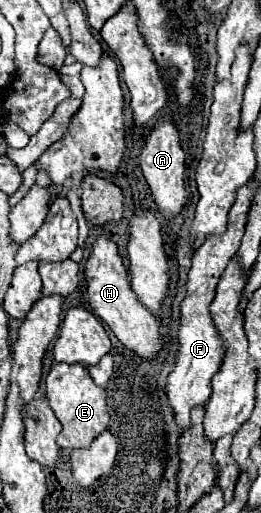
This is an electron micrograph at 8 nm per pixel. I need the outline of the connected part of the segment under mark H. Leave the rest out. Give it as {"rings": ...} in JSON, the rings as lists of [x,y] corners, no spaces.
{"rings":[[[99,235],[91,243],[91,255],[85,261],[85,279],[87,279],[89,305],[95,311],[95,315],[99,315],[99,319],[111,327],[111,331],[125,347],[133,349],[143,359],[153,359],[155,353],[161,349],[159,325],[153,313],[145,309],[143,303],[133,293],[131,283],[127,279],[127,271],[123,267],[123,259],[117,251],[117,245],[109,237]]]}

